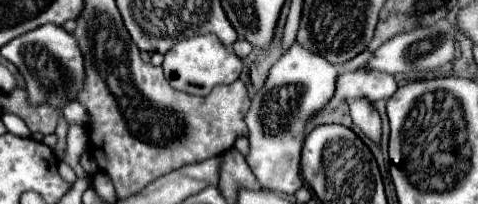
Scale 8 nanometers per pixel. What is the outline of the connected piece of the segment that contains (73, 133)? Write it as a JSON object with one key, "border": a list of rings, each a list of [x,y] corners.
{"border":[[[69,125],[67,133],[67,146],[63,151],[63,161],[69,163],[76,173],[77,178],[88,178],[89,174],[79,163],[81,155],[88,149],[89,136],[83,127],[79,125]]]}

